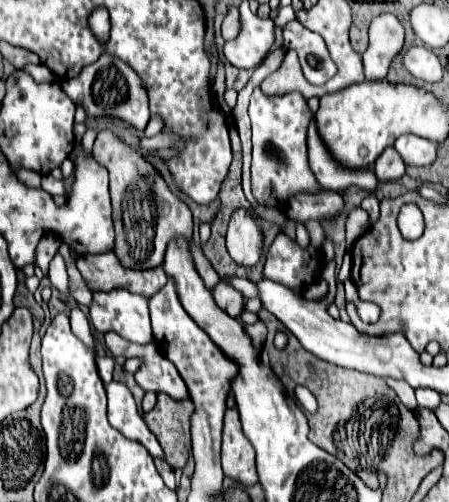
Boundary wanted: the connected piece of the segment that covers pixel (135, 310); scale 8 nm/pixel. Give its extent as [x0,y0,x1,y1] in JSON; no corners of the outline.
[89,289,153,345]

